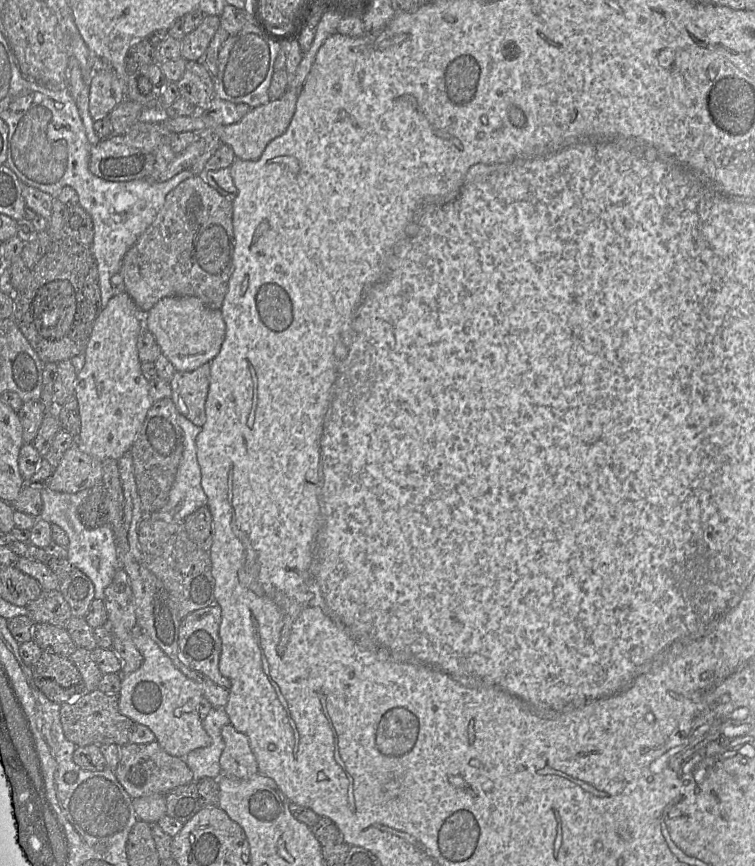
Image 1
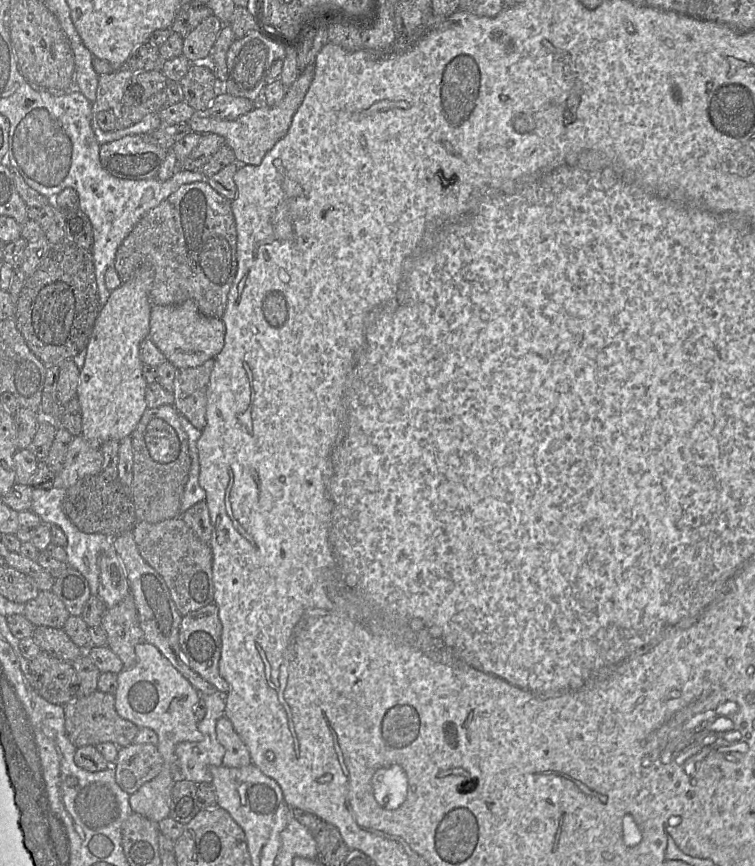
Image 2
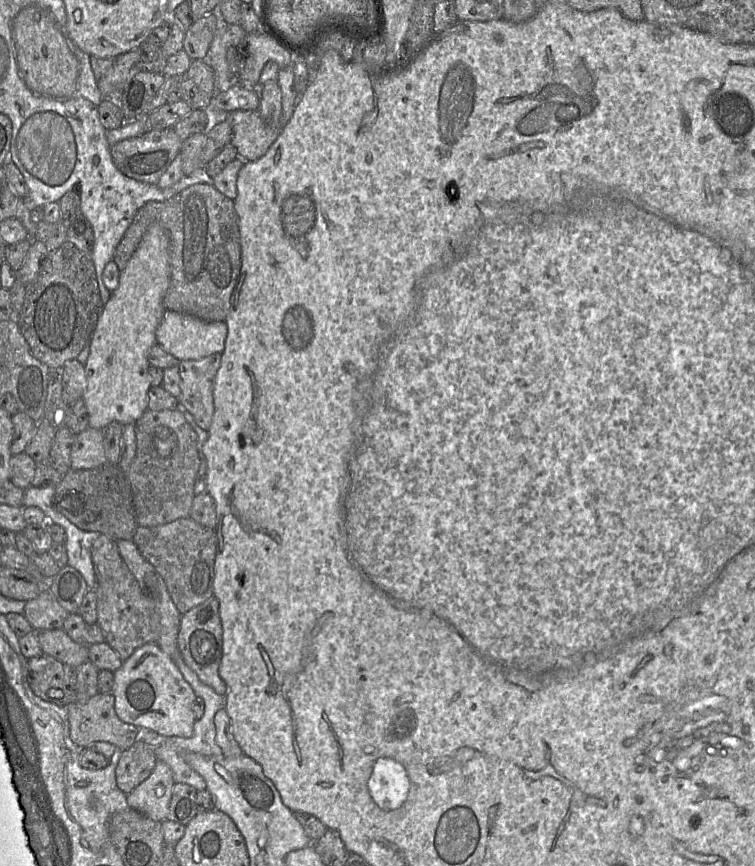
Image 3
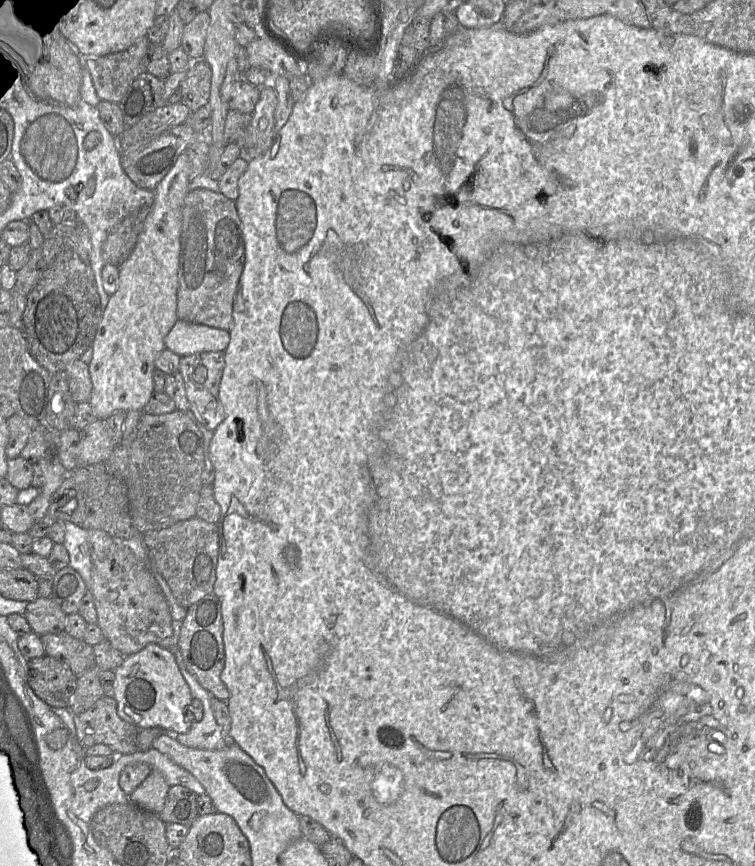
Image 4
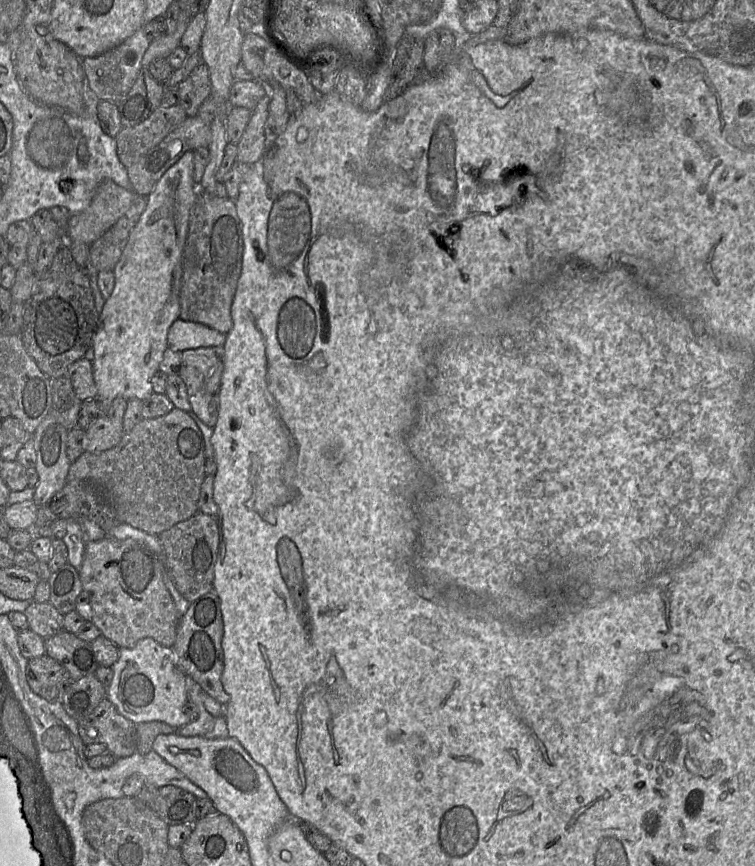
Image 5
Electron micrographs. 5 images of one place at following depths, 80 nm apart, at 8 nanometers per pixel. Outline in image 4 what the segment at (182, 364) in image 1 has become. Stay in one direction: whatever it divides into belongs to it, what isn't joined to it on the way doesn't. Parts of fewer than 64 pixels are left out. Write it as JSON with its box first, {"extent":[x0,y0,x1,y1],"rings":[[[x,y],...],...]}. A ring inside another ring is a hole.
{"extent":[164,319,230,357],"rings":[[[180,319],[164,339],[166,348],[181,357],[201,352],[224,352],[229,341],[230,332],[228,330]]]}

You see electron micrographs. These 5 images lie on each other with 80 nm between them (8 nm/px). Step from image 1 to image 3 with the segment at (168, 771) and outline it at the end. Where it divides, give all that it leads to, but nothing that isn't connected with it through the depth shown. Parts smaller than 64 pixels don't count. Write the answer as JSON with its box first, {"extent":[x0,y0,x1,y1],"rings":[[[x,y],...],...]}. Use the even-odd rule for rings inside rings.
{"extent":[116,740,158,794],"rings":[[[137,740],[130,748],[119,750],[116,782],[125,794],[131,793],[152,774],[158,761],[155,748]]]}

